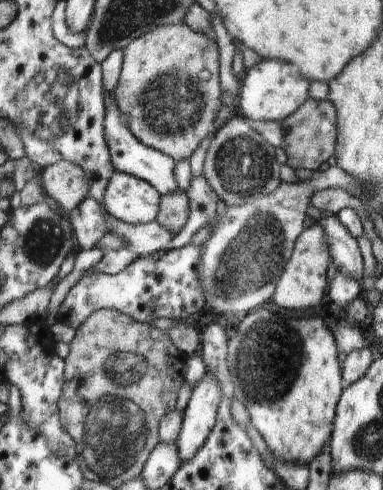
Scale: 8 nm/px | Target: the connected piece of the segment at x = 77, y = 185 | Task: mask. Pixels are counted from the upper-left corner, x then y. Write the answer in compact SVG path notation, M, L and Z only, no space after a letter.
M62 159L40 169L41 186L57 209L68 216L71 210L89 194L88 184L83 168Z

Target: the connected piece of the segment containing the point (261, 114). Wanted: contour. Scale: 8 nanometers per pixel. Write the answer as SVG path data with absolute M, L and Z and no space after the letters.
M280 59L258 60L240 77L240 115L254 121L280 121L300 108L309 97L310 82L298 74L296 67Z

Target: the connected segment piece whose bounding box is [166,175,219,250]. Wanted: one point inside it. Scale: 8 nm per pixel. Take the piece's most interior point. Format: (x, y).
(202, 199)

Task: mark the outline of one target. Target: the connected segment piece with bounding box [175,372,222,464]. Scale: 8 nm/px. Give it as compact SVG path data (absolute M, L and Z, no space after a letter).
M208 372L192 389L175 442L181 464L192 460L208 438L216 422L221 390L217 379Z

